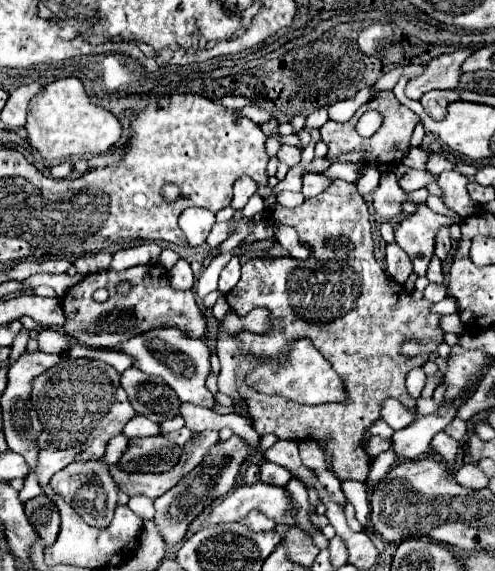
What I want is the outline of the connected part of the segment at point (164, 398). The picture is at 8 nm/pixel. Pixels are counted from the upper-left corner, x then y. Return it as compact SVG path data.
M129 368L121 374L121 386L137 414L143 414L153 422L163 422L179 414L175 392L161 378L151 378L137 368Z

